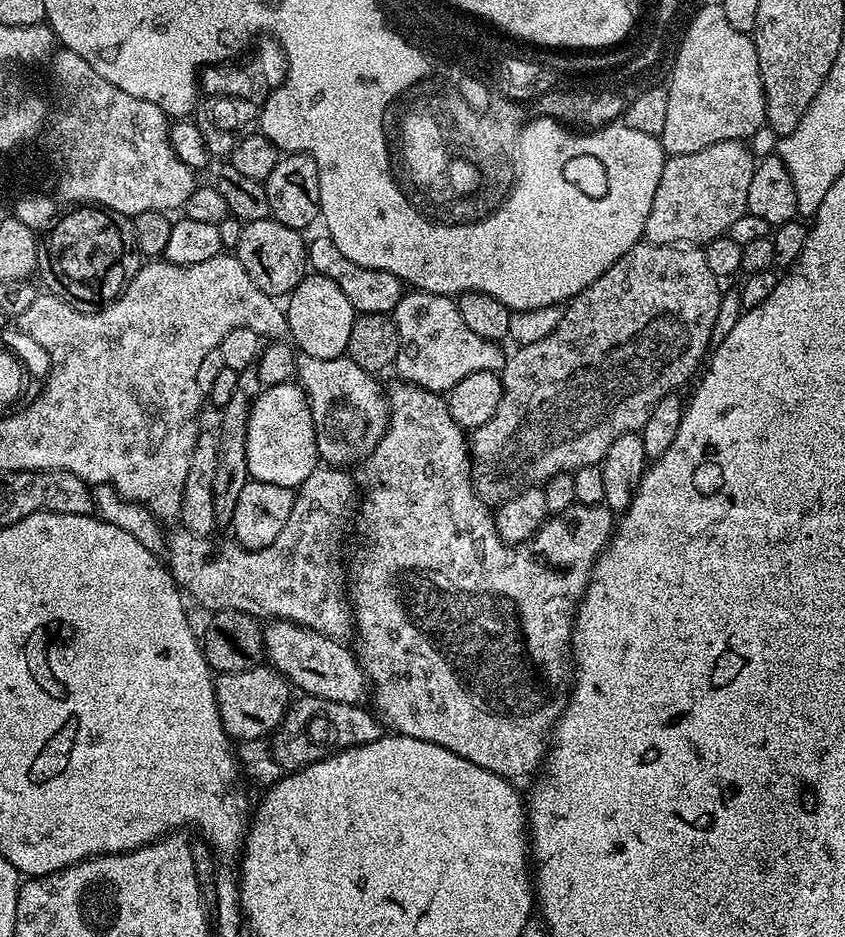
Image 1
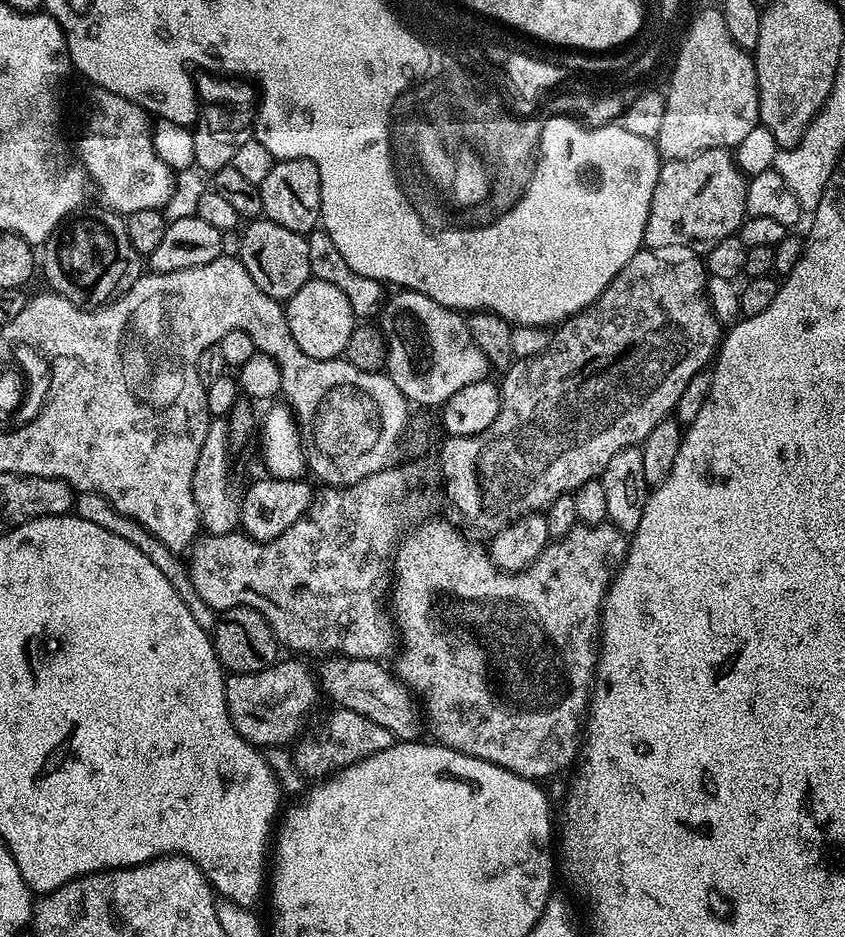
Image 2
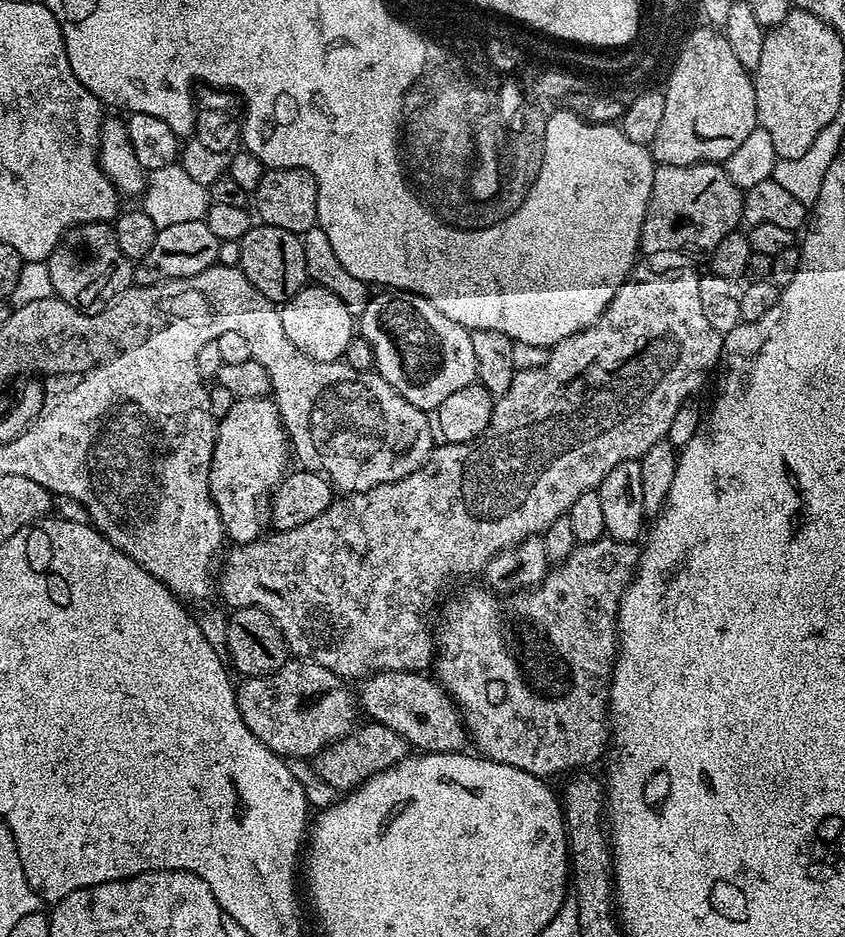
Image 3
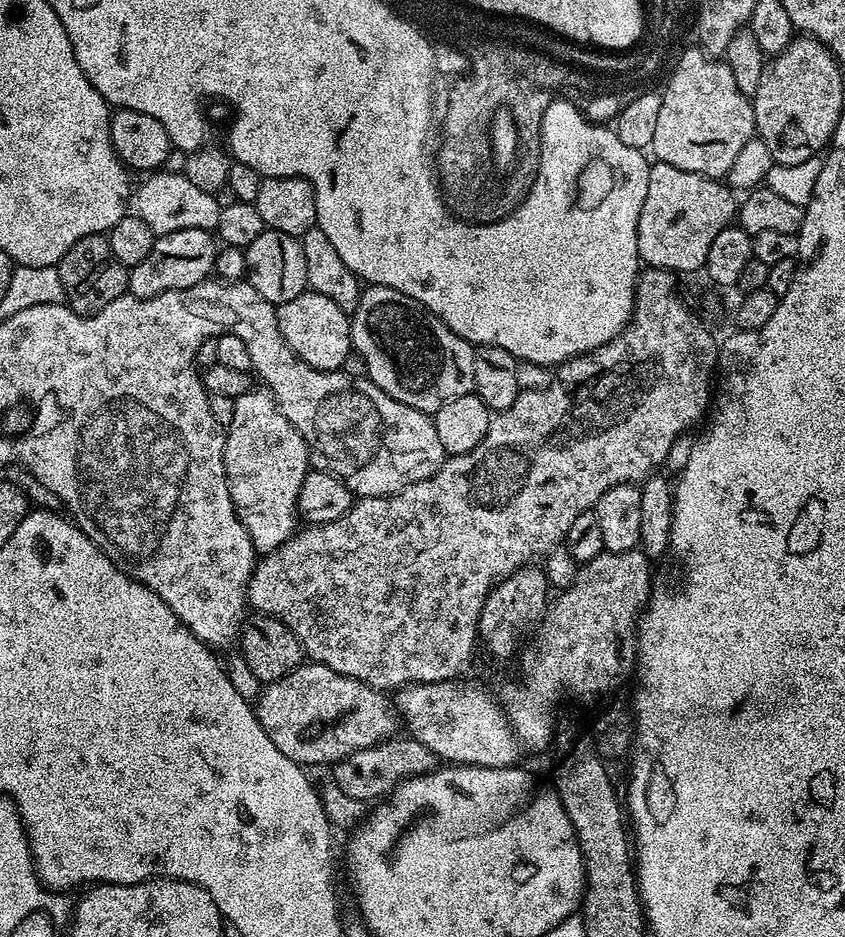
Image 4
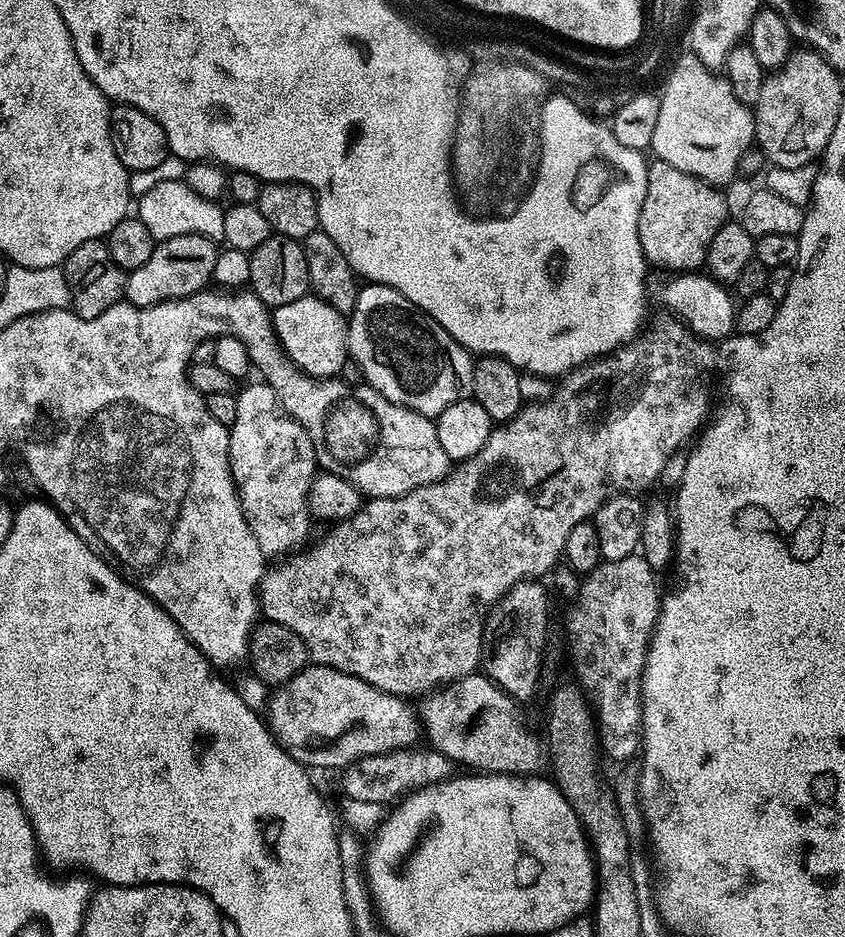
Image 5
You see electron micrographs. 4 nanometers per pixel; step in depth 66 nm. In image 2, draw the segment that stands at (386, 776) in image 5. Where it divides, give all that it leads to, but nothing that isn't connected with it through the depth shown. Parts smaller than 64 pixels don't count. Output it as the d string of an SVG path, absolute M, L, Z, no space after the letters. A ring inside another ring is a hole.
M339 706L331 710L333 712L312 733L309 731L301 735L291 749L293 762L300 771L301 777L308 779L309 776L309 781L312 782L333 776L335 772L340 772L362 758L370 758L370 754L378 754L394 742L386 726L378 726L378 722L365 718L362 714L354 714L354 710L346 710Z

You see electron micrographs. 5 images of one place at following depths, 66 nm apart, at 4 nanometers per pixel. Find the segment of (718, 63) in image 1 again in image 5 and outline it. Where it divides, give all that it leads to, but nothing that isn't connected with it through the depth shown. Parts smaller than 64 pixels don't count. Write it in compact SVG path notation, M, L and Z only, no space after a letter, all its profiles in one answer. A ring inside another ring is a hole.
M680 56L676 62L664 84L664 92L659 93L660 109L658 123L654 126L651 155L662 162L670 162L670 166L678 166L678 170L705 180L707 184L724 186L727 180L735 178L744 151L753 147L756 135L753 109L738 102L734 98L734 90L730 90L728 79L706 67L696 56L693 59Z

